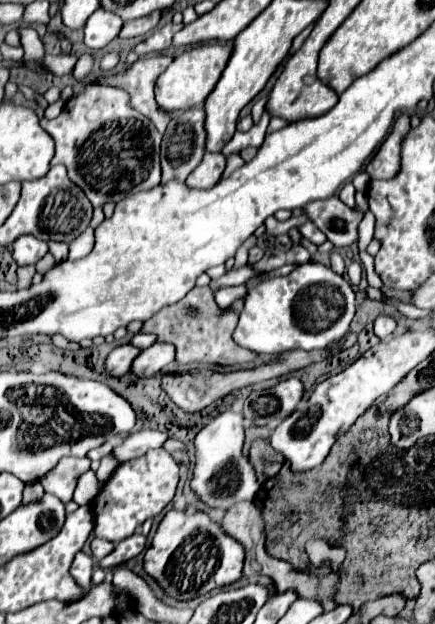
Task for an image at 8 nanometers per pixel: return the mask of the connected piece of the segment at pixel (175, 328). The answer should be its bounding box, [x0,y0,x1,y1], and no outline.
[141,287,257,369]

